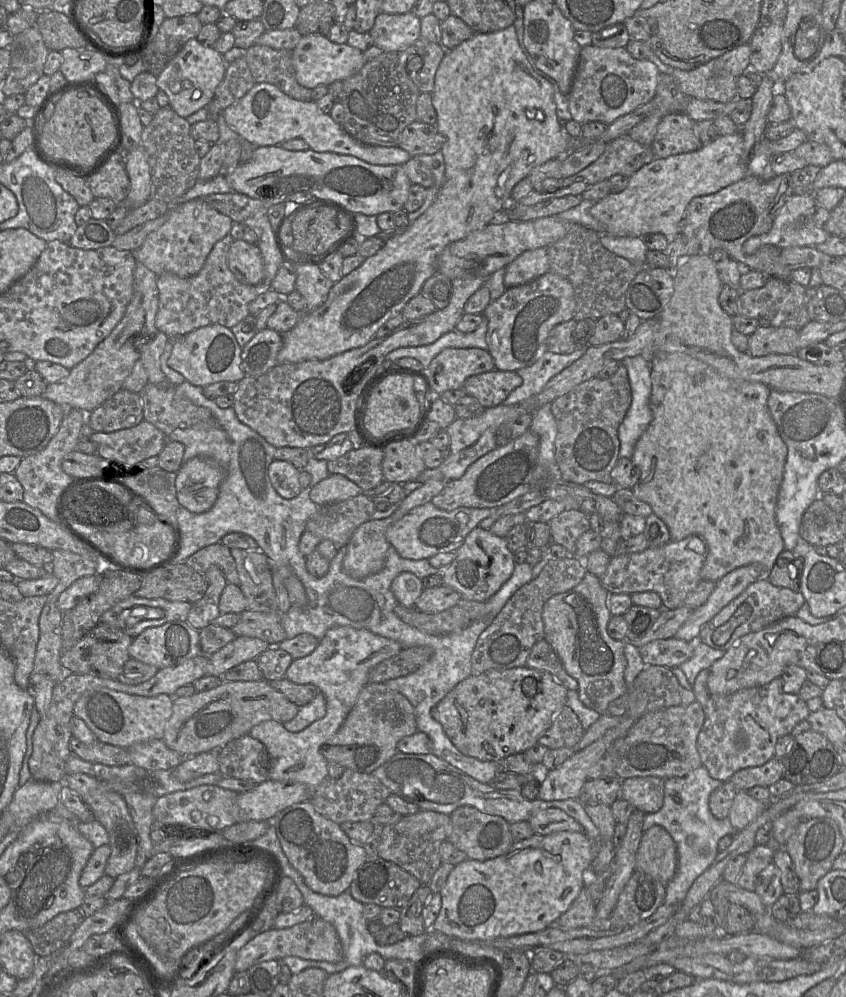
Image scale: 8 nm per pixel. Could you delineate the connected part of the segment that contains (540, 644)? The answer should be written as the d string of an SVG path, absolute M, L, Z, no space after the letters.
M544 638L533 645L526 666L535 670L547 671L568 690L578 690L577 680L566 672L559 657Z

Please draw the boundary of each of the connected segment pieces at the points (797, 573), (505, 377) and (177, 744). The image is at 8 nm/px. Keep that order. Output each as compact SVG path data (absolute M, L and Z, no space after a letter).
M784 550L773 568L766 573L766 577L777 587L799 591L803 567L804 560L802 558L795 558L792 551Z
M494 369L468 377L462 389L485 408L502 404L507 396L523 382L516 371Z
M225 681L219 686L192 696L174 697L172 715L166 723L163 741L185 757L208 751L219 751L230 741L249 734L261 722L275 720L285 723L292 720L300 707L291 702L270 683L260 681Z

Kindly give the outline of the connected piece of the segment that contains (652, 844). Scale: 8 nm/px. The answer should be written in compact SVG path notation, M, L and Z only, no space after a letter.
M655 825L644 832L635 861L635 869L667 884L677 871L676 843L665 828Z

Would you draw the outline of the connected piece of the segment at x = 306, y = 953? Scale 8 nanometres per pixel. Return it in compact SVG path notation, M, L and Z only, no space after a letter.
M314 917L289 928L272 928L258 934L237 952L235 972L244 972L255 964L269 960L283 960L289 956L338 963L344 958L344 950L335 927L319 917Z

